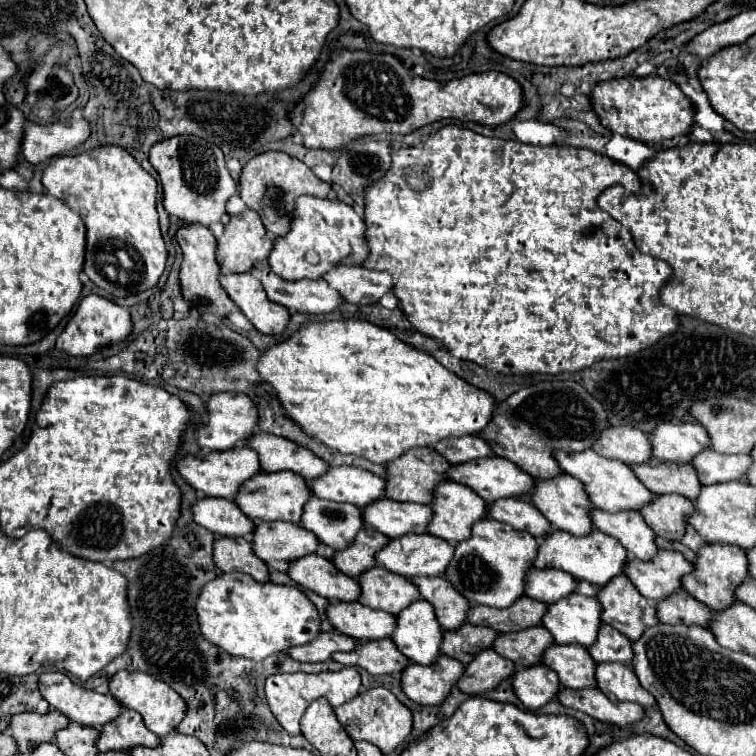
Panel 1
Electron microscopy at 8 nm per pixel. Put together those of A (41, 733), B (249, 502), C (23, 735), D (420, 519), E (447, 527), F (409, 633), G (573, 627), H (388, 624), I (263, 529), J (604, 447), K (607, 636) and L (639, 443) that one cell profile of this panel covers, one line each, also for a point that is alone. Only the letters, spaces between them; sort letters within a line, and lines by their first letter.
A C
B
D
E
F
G
H
I
J L
K

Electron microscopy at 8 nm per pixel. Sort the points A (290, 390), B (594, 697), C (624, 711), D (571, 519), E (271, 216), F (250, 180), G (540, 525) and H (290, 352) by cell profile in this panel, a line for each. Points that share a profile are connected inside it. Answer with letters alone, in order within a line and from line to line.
A H
B C
D
E F
G

